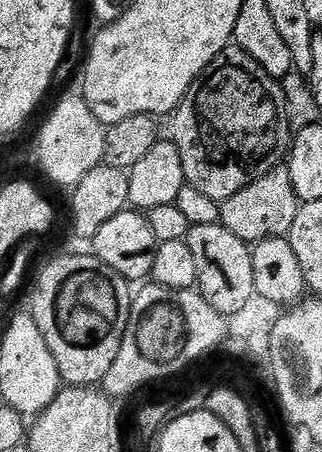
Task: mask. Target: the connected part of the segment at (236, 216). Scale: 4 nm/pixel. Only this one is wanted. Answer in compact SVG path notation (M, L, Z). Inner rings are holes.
M278 167L265 177L255 179L255 183L243 187L243 191L231 195L231 199L220 202L220 207L220 224L225 225L231 235L243 239L246 245L252 247L260 241L270 241L276 237L288 238L291 223L295 223L299 202L295 187L291 187L288 168Z

